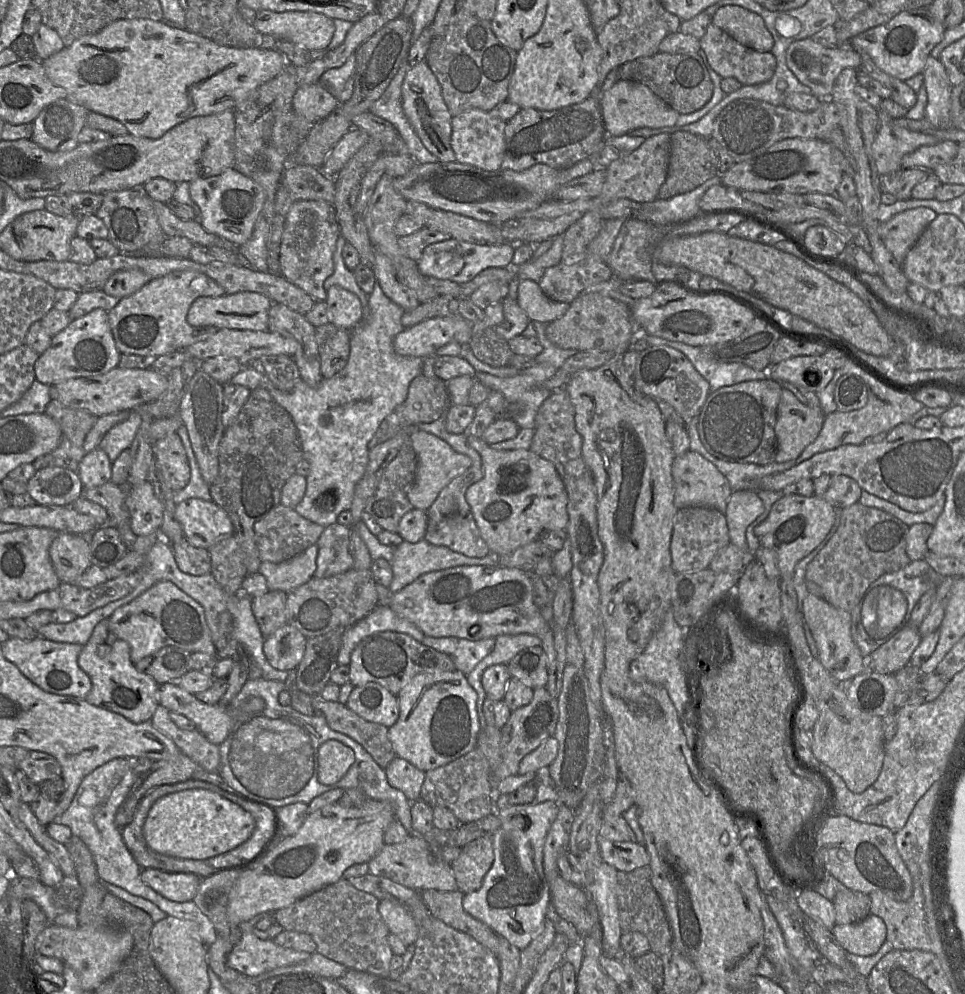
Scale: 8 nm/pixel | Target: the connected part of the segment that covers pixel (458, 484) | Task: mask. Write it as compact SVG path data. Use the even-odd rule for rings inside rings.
M471 466L462 475L452 479L439 493L427 512L427 529L423 539L436 546L445 546L468 557L483 558L490 554L486 542L481 537L471 508L466 500L466 491L483 478L482 467Z

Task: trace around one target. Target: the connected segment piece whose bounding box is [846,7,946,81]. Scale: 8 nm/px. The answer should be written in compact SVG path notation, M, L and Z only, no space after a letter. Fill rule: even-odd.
M928 7L903 11L890 21L854 36L849 44L857 53L867 53L878 68L906 81L922 73L932 49L943 39L946 29L936 21Z

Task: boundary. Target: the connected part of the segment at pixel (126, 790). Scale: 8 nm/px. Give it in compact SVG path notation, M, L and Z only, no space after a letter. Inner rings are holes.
M115 758L106 762L84 777L68 809L54 821L70 827L72 835L79 837L87 845L102 882L116 885L153 902L169 916L197 923L200 939L207 947L211 946L219 935L212 921L193 900L172 901L145 884L141 879L142 868L128 850L121 829L115 824L116 812L130 793L138 776L131 769L127 758Z

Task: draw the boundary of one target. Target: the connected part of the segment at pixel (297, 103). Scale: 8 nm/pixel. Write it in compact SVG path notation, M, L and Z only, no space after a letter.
M321 84L300 86L293 97L293 110L308 121L316 123L328 117L339 102Z

